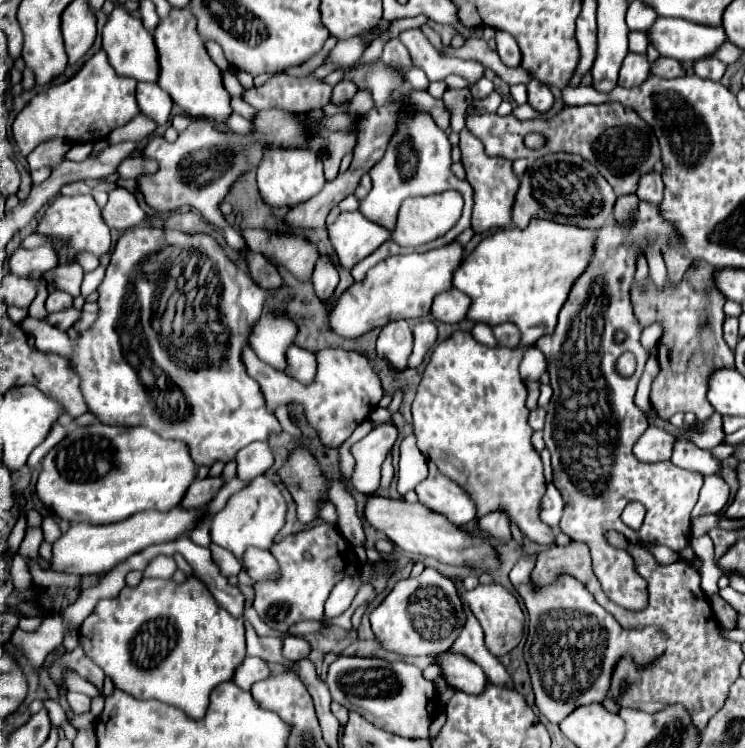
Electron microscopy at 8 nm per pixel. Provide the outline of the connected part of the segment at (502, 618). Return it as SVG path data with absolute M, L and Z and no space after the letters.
M492 583L492 585L478 585L472 591L466 591L460 587L460 597L464 599L464 603L468 603L472 615L480 621L486 637L486 647L490 653L494 653L496 657L502 657L520 643L524 633L524 613L510 591L506 591L498 583Z

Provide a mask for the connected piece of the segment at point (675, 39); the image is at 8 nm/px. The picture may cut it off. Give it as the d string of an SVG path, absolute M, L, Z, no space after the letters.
M660 17L646 33L660 55L676 61L698 61L714 55L726 41L724 27L710 27L686 19Z

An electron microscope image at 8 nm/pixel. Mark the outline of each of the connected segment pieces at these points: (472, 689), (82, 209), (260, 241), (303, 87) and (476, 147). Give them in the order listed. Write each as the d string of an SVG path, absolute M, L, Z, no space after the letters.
M442 653L436 657L436 663L442 667L444 681L468 695L482 693L488 683L488 677L476 663L468 661L466 657L458 657L456 653Z
M58 195L48 205L48 209L44 213L44 219L38 223L36 231L44 233L44 235L60 235L60 237L68 239L70 247L66 251L56 251L58 257L60 257L60 263L70 263L70 259L82 249L88 249L94 255L102 255L102 253L106 253L110 249L110 229L102 221L100 209L98 209L92 195L78 195L78 197Z
M246 229L244 239L248 249L262 253L264 257L276 259L288 267L300 281L310 279L314 263L318 259L316 245L298 235L280 235L262 229Z
M274 75L262 87L244 89L242 99L254 109L288 109L288 111L308 111L314 107L324 107L332 99L332 85L324 83L314 75L290 77Z
M466 127L460 131L460 151L462 163L466 167L468 183L474 189L474 211L472 211L472 229L476 233L484 233L490 229L504 229L510 221L512 201L518 189L518 177L512 173L512 163L504 157L490 157L484 153L484 145L478 137L474 137Z

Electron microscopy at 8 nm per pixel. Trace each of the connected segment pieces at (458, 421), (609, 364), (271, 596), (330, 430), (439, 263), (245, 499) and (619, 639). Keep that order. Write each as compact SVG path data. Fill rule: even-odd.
M454 331L448 339L434 347L430 363L426 365L424 377L418 385L416 399L412 403L414 433L422 455L436 461L444 475L468 489L476 501L478 517L490 513L490 509L508 509L512 521L528 539L540 545L550 545L554 543L554 533L538 517L540 499L546 489L542 461L530 443L532 429L528 425L528 409L524 405L526 385L518 373L518 363L524 351L526 349L486 347L478 343L470 331Z
M646 201L638 207L634 227L604 225L598 231L588 269L578 277L560 311L556 331L536 341L536 347L548 361L550 385L554 389L546 415L544 441L552 453L552 483L566 501L560 531L588 547L600 545L604 533L618 531L634 545L648 542L674 551L684 549L692 535L690 513L704 481L696 477L696 473L676 469L674 463L642 463L632 453L636 439L648 427L644 413L634 405L636 385L648 353L640 345L642 327L632 313L630 289L636 271L636 251L646 249L648 237L656 239L658 245L676 241L672 225L660 217L658 207L646 205ZM618 329L628 333L622 345L614 343ZM624 351L636 355L636 373L628 379L620 377L614 369L616 359ZM632 501L646 507L646 517L639 531L632 531L621 521L622 509Z
M328 523L304 529L296 535L288 535L280 543L274 543L270 551L278 561L278 577L274 581L256 583L254 607L260 619L280 633L286 633L288 627L292 627L298 621L322 619L324 603L332 587L340 579L356 575L356 571L352 571L352 567L356 565L352 545L340 535L340 531L334 525Z
M248 345L242 349L242 363L248 375L260 385L268 409L276 411L276 405L288 403L304 405L306 417L310 425L318 429L322 443L328 447L338 447L352 435L356 425L362 423L368 417L368 413L378 405L378 401L382 399L382 385L370 361L358 351L324 349L318 353L318 359L320 369L316 373L316 381L312 381L310 385L300 385L296 379L282 375L270 365L264 365Z
M450 243L426 253L396 255L380 261L368 271L366 279L350 285L346 293L330 309L330 327L342 337L358 337L370 329L380 329L390 321L424 317L430 313L436 295L452 289L452 275L462 265L464 245Z
M266 475L256 477L250 481L250 485L236 495L230 497L226 507L212 517L212 543L232 551L241 564L241 570L238 574L238 587L242 591L244 585L253 587L255 582L248 576L246 568L243 565L242 553L248 545L268 549L274 543L274 537L286 523L286 499L282 497L282 489L268 479Z
M522 557L512 567L510 581L528 609L524 659L530 669L536 705L550 723L560 723L578 705L600 703L606 699L610 675L620 657L628 655L644 667L664 651L666 637L656 629L622 629L608 611L596 605L592 595L584 591L584 585L574 577L560 577L560 581L548 589L534 589L530 581L534 561L536 557Z

